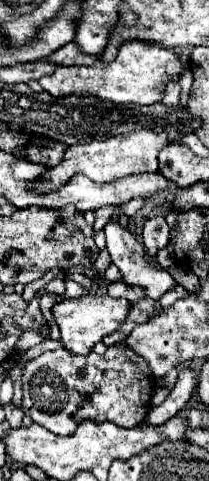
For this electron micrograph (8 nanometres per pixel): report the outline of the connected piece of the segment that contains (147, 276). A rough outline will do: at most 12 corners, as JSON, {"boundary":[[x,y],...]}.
{"boundary":[[119,221],[103,231],[111,261],[127,285],[155,301],[175,287],[147,263],[145,249]]}

